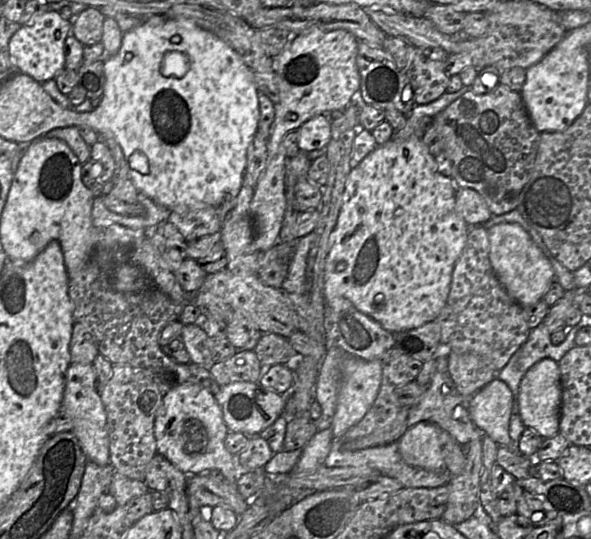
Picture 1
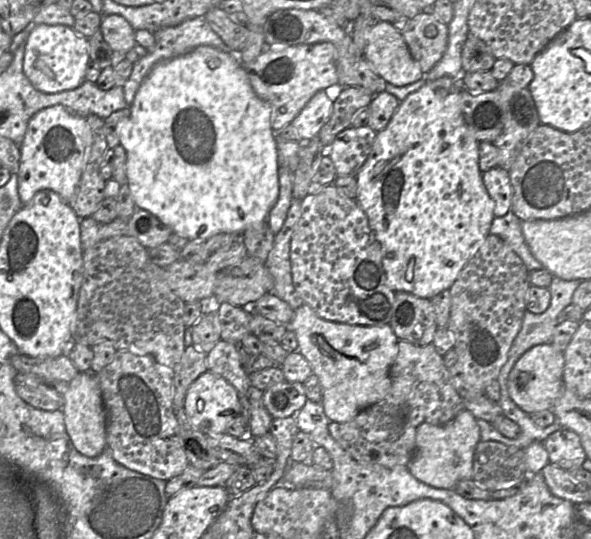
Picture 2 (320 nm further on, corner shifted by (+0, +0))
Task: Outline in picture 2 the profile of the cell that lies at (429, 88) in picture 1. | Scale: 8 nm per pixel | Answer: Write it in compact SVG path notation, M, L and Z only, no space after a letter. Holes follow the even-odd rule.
M424 10L413 19L401 32L409 51L421 67L424 74L428 73L442 59L448 46L448 25L438 21L431 10Z

